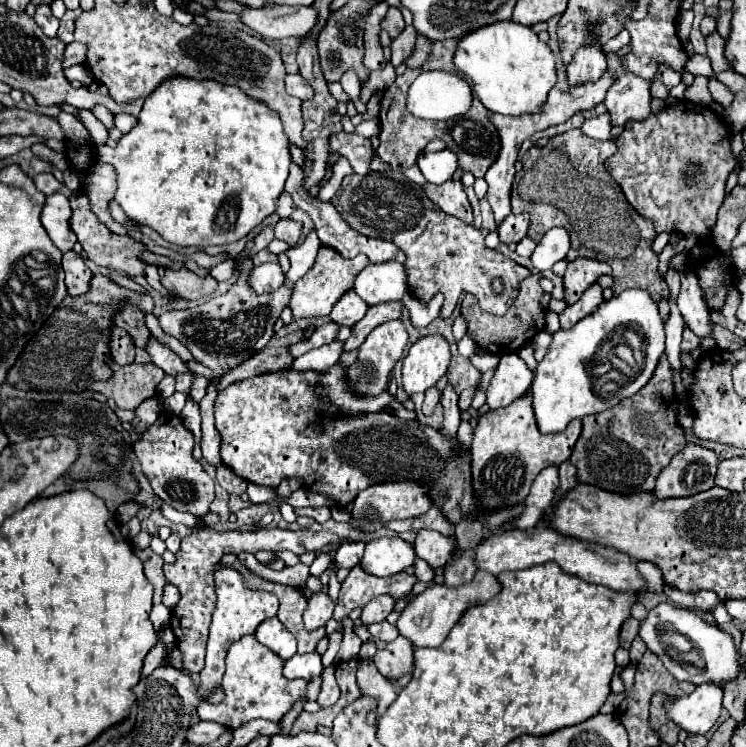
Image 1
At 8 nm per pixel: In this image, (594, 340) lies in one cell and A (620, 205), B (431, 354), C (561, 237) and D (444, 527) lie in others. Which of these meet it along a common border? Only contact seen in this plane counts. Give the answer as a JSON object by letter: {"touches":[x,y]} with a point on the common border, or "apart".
{"A":{"touches":[640,289]},"B":"apart","C":"apart","D":"apart"}

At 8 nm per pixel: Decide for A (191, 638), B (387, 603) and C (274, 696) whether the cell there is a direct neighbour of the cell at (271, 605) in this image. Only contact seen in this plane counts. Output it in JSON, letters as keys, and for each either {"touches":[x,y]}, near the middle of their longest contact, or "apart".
{"A":{"touches":[209,621]},"B":"apart","C":{"touches":[226,654]}}

